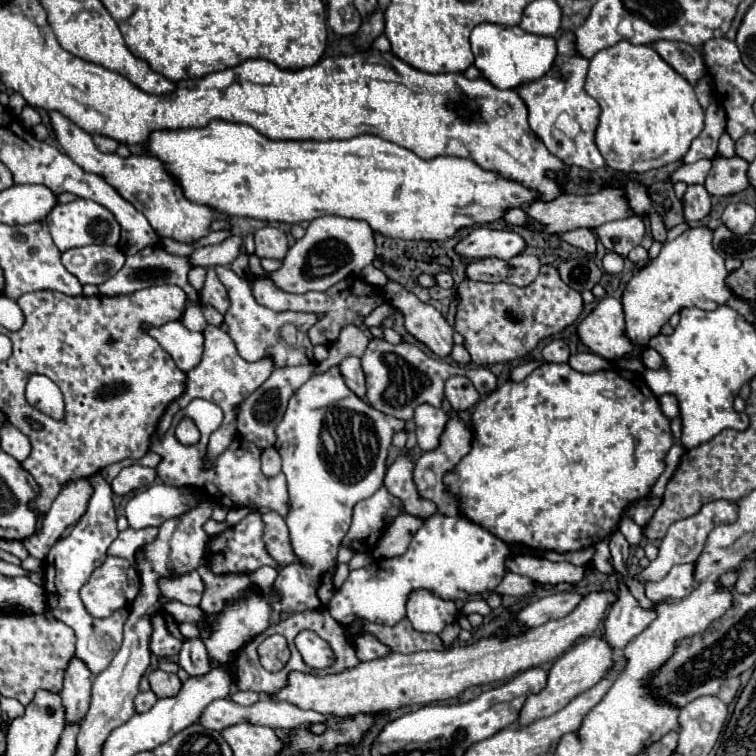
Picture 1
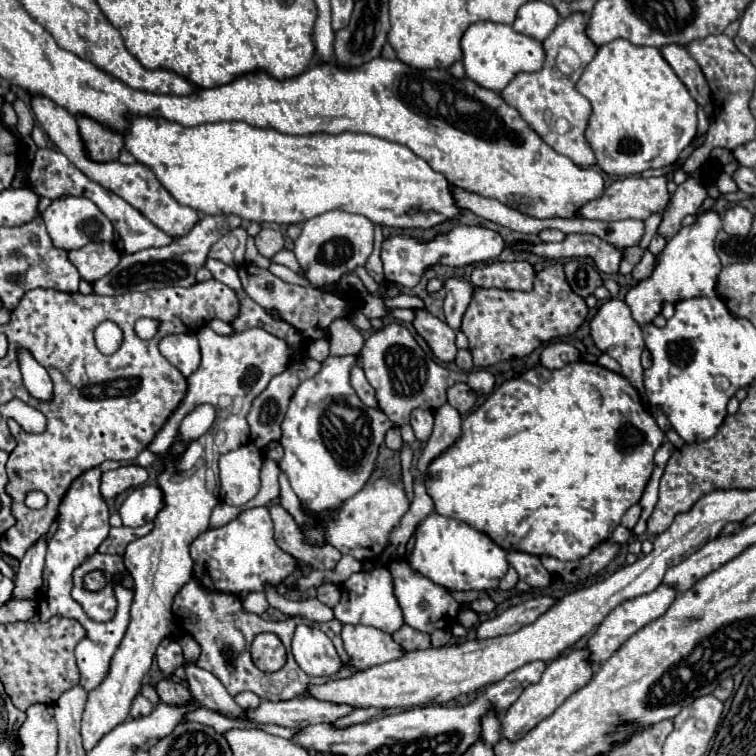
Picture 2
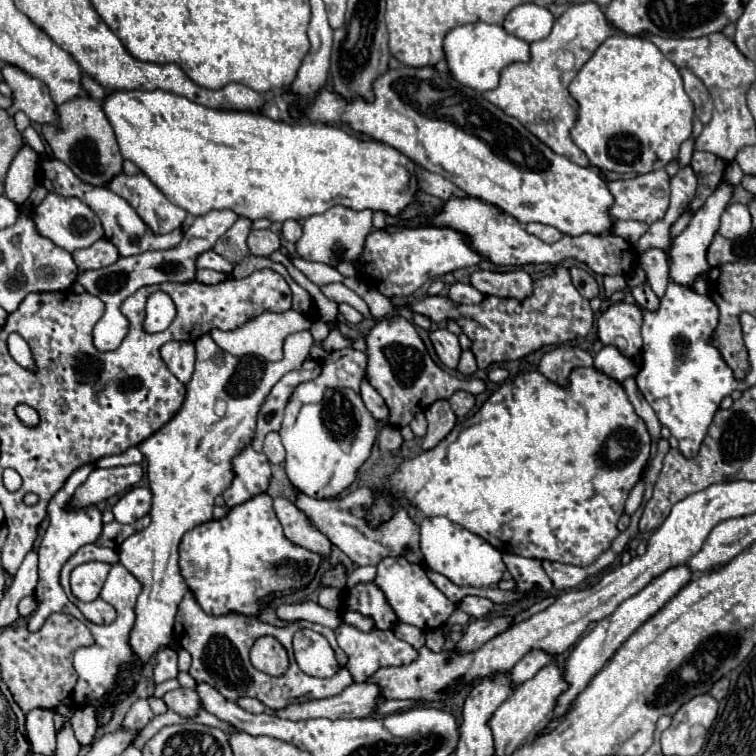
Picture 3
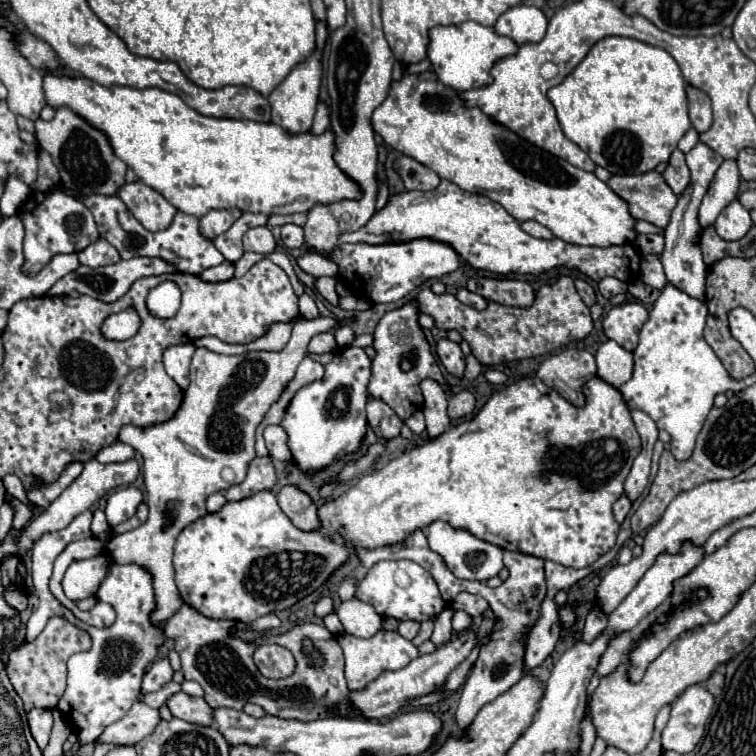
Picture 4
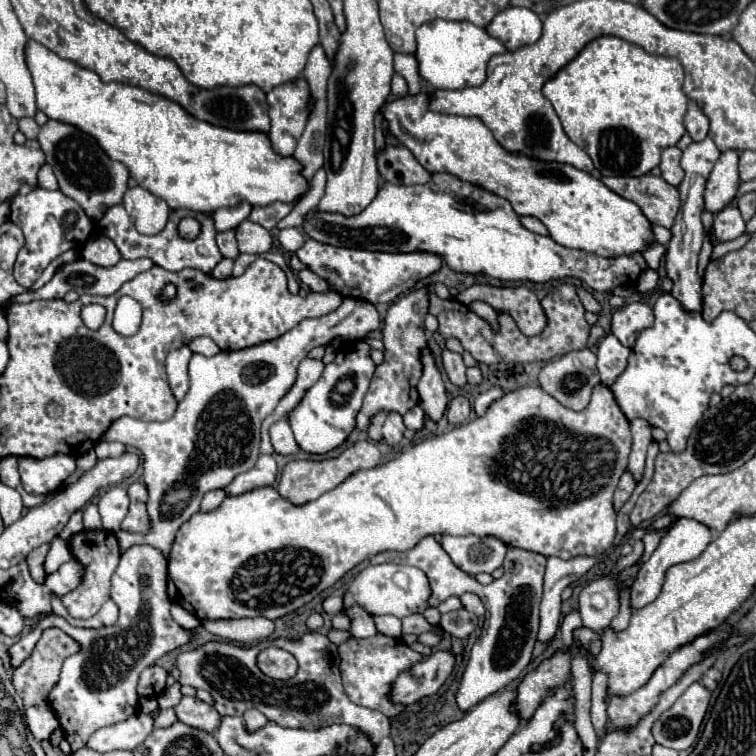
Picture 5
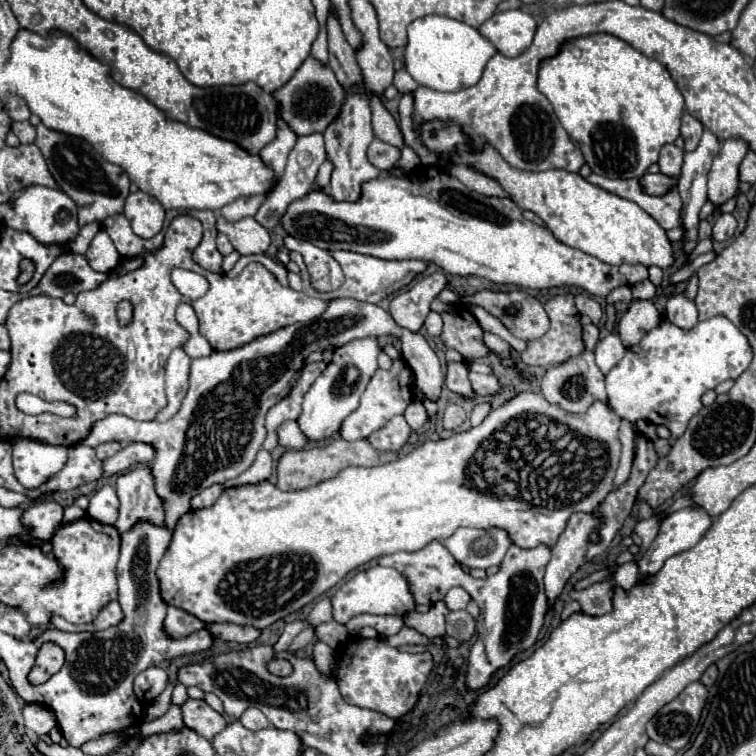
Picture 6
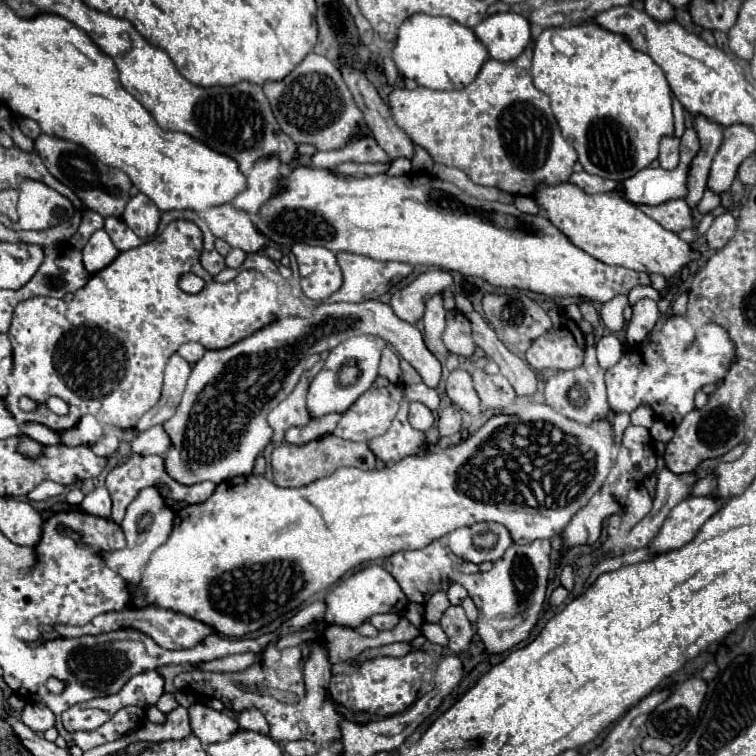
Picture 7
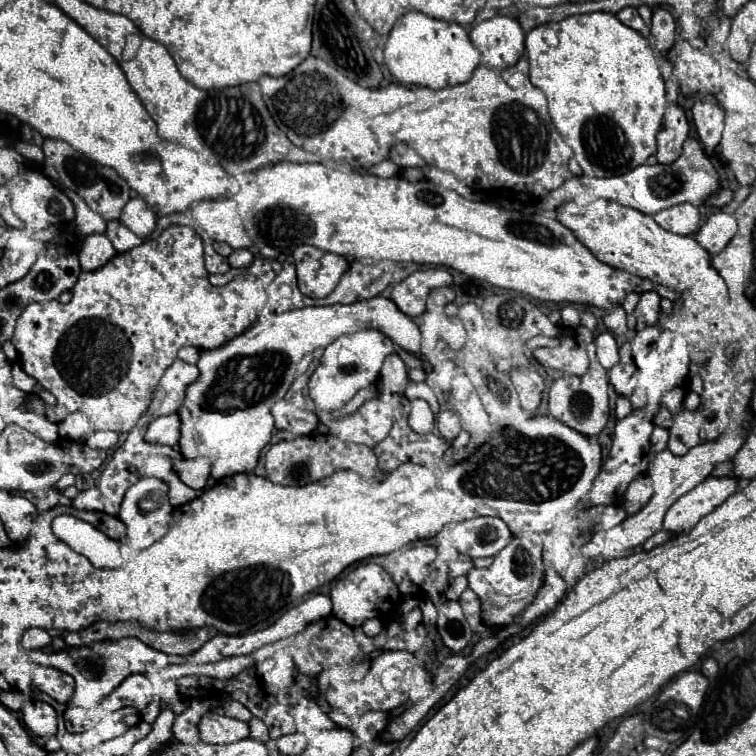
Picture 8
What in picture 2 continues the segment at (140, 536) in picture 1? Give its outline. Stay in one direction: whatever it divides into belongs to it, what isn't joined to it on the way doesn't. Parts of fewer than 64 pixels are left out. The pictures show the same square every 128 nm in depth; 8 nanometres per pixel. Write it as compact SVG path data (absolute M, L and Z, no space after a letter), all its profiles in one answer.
M150 522L140 526L140 528L126 528L126 526L120 526L120 528L110 528L110 536L104 540L104 544L98 548L102 554L124 554L126 552L126 546L134 540L134 538L140 538L144 534L150 532Z

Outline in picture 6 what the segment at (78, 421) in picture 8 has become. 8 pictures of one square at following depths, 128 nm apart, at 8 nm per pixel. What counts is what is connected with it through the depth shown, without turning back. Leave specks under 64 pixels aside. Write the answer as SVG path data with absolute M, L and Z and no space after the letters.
M338 298L338 300L332 300L330 306L326 308L326 312L322 316L318 316L316 320L310 320L304 324L292 324L288 328L280 328L280 330L276 330L268 336L260 336L260 338L256 338L256 340L252 340L236 350L212 352L206 358L194 358L192 366L190 366L188 394L186 394L178 414L172 416L170 420L166 420L166 422L158 422L158 420L138 422L138 420L132 420L124 414L110 414L108 418L98 420L92 426L88 440L82 440L82 444L96 448L98 444L112 442L114 438L124 438L124 442L150 444L156 452L156 456L150 464L150 470L154 476L154 488L164 504L166 528L174 530L176 522L186 512L192 510L190 500L198 492L202 492L202 488L208 488L212 484L224 484L226 480L236 478L238 474L242 474L244 470L248 470L252 466L252 462L254 462L254 458L256 458L256 454L262 448L262 442L266 438L266 428L264 428L266 412L276 402L280 402L284 396L290 394L292 386L296 384L296 380L300 376L300 370L302 370L308 354L316 352L316 350L336 350L336 348L340 348L356 338L368 338L368 336L394 336L394 338L398 338L402 356L408 362L408 366L412 368L414 378L416 378L416 386L422 392L422 396L426 400L432 400L432 402L436 402L440 398L440 392L442 392L440 360L438 360L436 352L430 348L430 344L422 338L422 334L402 330L400 326L396 326L392 316L376 304L368 304L368 302L360 302L360 300L352 300L352 298Z

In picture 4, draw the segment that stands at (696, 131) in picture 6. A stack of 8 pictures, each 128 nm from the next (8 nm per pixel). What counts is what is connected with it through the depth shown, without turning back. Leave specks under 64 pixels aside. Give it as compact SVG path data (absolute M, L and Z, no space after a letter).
M694 86L686 88L688 94L688 106L690 106L690 122L698 132L706 132L712 124L712 104L704 90L698 90Z

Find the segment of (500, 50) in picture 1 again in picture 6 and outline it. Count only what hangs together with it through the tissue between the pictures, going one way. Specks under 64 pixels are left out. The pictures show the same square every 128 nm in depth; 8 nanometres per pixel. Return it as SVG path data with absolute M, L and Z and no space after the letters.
M424 16L408 26L408 44L404 62L408 74L420 84L438 92L456 92L480 80L486 62L498 50L476 28L446 16Z

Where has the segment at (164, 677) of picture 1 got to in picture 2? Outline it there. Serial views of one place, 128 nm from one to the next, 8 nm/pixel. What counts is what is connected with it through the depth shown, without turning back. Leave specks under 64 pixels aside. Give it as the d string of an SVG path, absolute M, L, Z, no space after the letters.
M162 678L156 684L156 692L158 692L160 700L166 704L186 704L192 698L190 690L184 684L178 684L170 678Z

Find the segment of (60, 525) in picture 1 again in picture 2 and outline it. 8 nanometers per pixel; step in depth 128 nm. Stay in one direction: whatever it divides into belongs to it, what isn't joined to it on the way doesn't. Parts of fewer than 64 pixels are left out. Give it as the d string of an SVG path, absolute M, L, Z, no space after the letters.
M46 536L38 538L24 558L20 560L18 566L18 576L16 576L16 598L32 598L36 596L38 588L42 586L42 568L44 568L44 558L46 558Z

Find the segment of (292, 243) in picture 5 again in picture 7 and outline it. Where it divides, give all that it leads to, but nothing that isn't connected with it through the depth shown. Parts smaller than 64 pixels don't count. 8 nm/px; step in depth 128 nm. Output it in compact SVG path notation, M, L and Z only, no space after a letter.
M294 244L292 252L298 260L302 290L308 298L326 300L341 287L341 269L328 248Z

